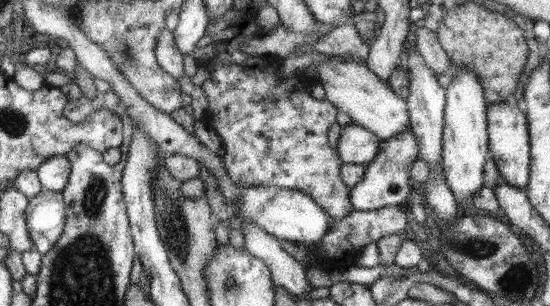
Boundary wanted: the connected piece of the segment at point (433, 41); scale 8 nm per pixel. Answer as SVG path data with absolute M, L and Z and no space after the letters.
M414 26L416 45L418 53L423 56L426 66L437 74L445 74L448 71L450 57L446 54L444 47L440 44L436 32L429 28Z

